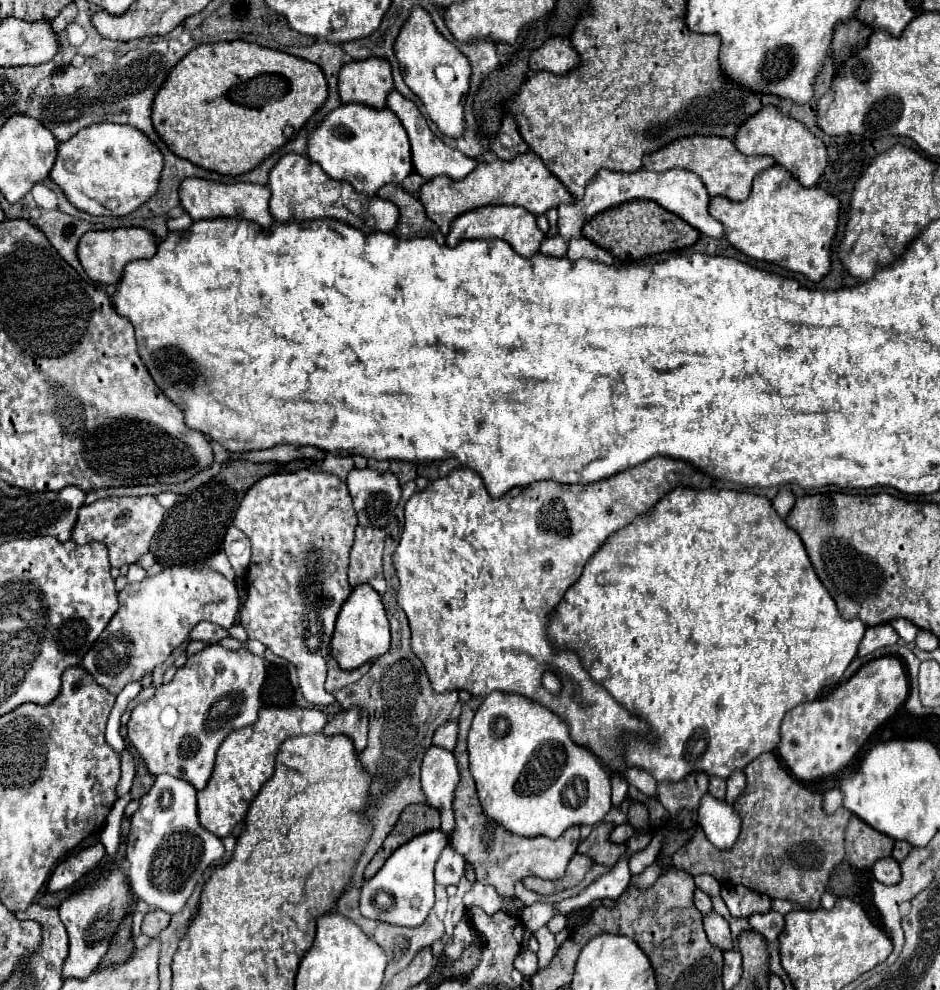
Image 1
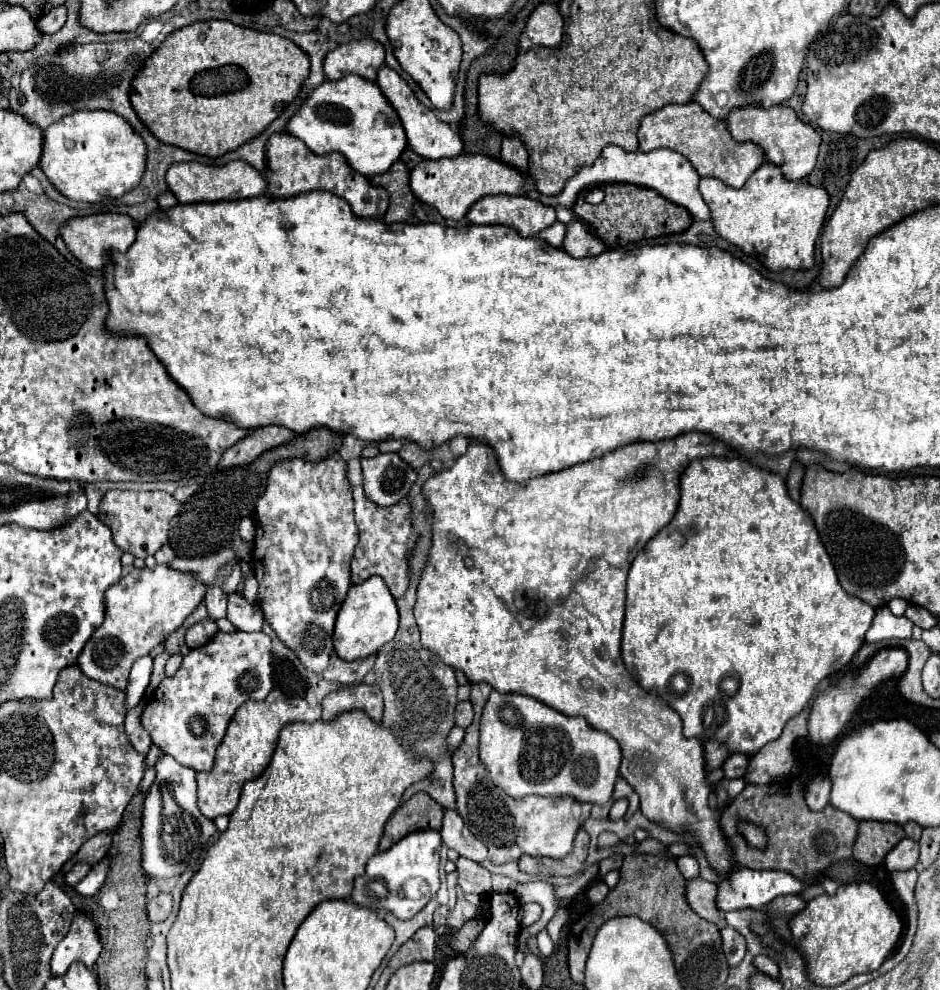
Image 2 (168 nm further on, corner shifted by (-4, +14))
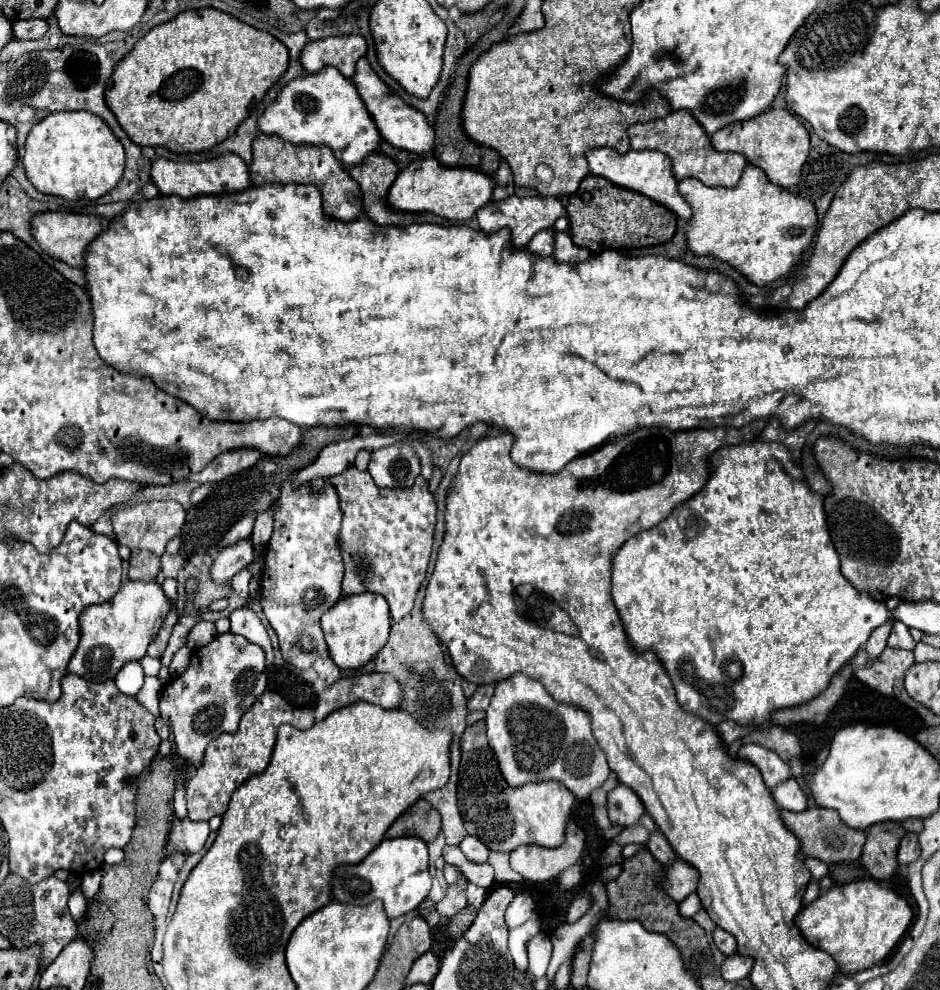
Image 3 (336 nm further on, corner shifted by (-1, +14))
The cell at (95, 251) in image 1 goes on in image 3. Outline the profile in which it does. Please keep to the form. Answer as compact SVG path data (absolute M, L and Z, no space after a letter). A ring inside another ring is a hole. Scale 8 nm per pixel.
M39 212L35 218L31 218L31 234L39 242L43 252L69 266L83 266L83 252L87 244L99 234L99 230L103 230L103 220L87 214Z

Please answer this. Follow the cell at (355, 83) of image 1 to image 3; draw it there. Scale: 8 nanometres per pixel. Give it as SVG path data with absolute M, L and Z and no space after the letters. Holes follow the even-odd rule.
M359 34L311 40L309 46L301 50L299 62L309 74L321 70L323 66L335 66L345 78L353 78L355 62L365 54L365 50L365 38Z

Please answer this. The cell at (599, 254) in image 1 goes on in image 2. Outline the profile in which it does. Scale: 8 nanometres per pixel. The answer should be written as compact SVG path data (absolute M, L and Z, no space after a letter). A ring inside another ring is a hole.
M576 218L568 224L562 248L574 258L584 258L584 256L602 254L606 250L606 244L600 238L594 238L594 234L590 234L586 222L578 222Z

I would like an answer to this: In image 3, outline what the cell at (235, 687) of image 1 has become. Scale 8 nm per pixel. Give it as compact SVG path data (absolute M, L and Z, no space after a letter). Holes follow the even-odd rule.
M219 634L213 642L191 654L189 668L163 688L159 702L161 716L175 738L177 754L187 760L191 772L199 768L205 748L213 738L237 730L243 712L265 692L265 686L265 654L243 636Z

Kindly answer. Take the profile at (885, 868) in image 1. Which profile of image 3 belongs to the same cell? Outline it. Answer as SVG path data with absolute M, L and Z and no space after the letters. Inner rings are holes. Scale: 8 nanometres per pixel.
M909 832L903 836L901 840L901 846L899 846L899 864L905 866L905 864L911 864L913 860L917 860L921 854L921 846L919 846L919 840L917 840L917 834Z

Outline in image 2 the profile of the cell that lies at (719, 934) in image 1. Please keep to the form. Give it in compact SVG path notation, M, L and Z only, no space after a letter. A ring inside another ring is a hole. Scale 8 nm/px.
M702 878L690 880L686 886L686 900L692 906L692 910L702 916L704 920L710 920L718 924L722 918L722 912L716 908L716 896L718 896L718 886L712 882L706 882Z

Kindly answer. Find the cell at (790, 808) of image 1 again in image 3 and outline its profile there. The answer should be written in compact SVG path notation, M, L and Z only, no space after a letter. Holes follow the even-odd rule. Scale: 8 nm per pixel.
M809 808L809 810L803 810L803 812L789 812L789 810L783 810L783 820L787 824L787 828L801 840L801 852L805 856L811 856L811 858L819 858L827 864L831 862L853 862L853 860L859 860L861 856L861 850L863 850L863 844L865 844L865 832L859 832L859 830L851 830L835 810L829 810L829 808Z

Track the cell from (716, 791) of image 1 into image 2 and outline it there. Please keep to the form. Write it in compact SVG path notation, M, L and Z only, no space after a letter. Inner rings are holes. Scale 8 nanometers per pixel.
M732 754L726 758L722 770L724 770L724 778L740 778L746 772L746 764L748 764L748 756L744 754Z

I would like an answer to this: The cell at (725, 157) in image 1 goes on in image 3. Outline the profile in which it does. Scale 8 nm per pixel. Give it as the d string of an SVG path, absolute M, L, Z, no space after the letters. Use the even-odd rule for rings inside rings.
M687 110L669 112L665 118L657 118L651 122L633 124L627 132L631 150L657 150L661 154L667 154L671 158L673 174L677 180L697 178L707 186L735 186L741 178L743 168L747 166L747 160L741 154L713 150L709 136L701 128L701 124L691 114L687 114Z

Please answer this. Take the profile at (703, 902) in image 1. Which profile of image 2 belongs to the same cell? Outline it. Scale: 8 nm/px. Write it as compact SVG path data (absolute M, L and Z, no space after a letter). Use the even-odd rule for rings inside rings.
M692 856L678 858L678 868L680 868L680 872L682 872L682 876L686 880L694 880L694 878L700 876L700 866L698 866L698 862Z

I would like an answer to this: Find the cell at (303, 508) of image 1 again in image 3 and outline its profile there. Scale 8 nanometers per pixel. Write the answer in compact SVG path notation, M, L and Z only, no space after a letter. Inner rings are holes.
M291 480L281 486L281 496L275 506L275 530L267 546L261 578L261 606L279 638L285 662L299 670L307 670L327 652L319 620L323 612L341 598L343 560L337 548L337 534L343 514L331 486L313 494L307 484L295 490Z

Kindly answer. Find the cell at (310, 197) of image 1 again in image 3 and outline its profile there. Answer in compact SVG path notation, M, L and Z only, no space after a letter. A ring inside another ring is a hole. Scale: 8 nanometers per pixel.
M259 134L253 140L253 162L249 166L249 178L255 186L265 182L315 184L321 190L321 196L325 196L325 216L341 222L351 222L359 214L363 214L363 200L357 182L343 170L341 162L331 154L331 148L327 146L291 146L291 142L283 142L283 138L279 136Z

